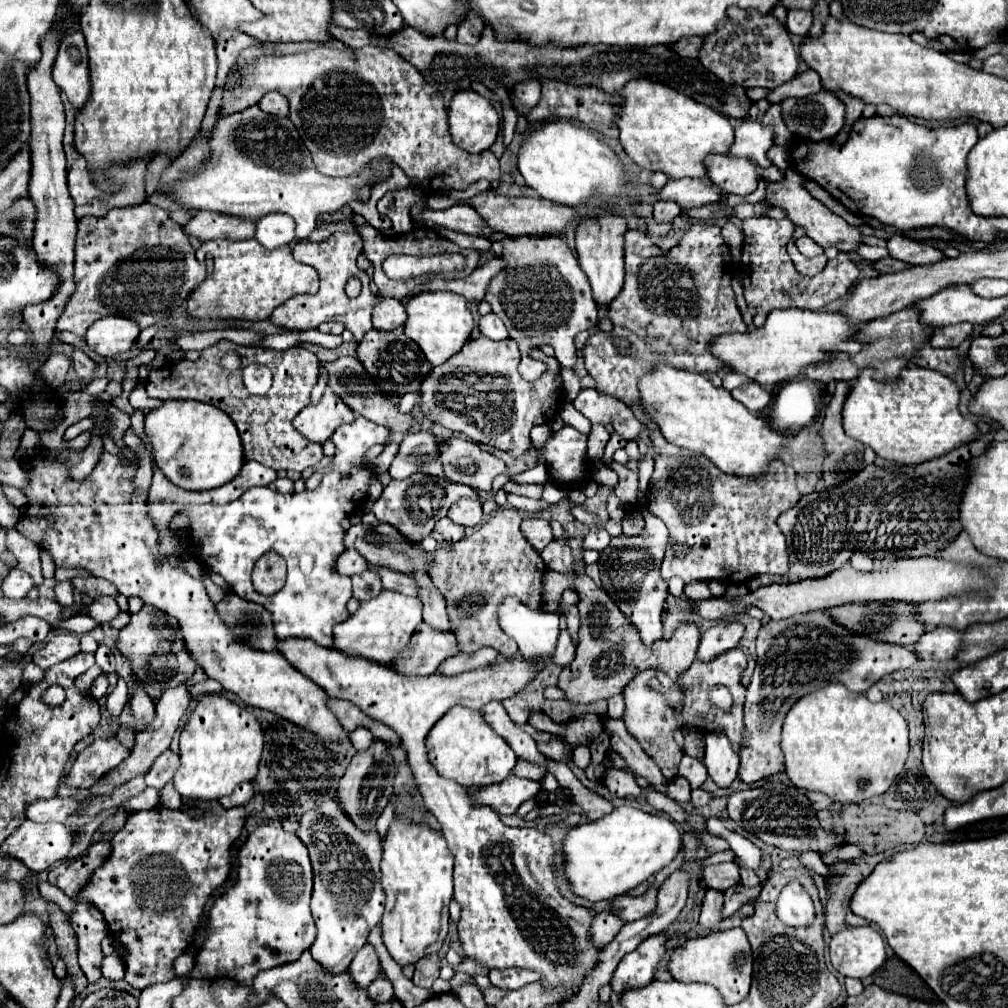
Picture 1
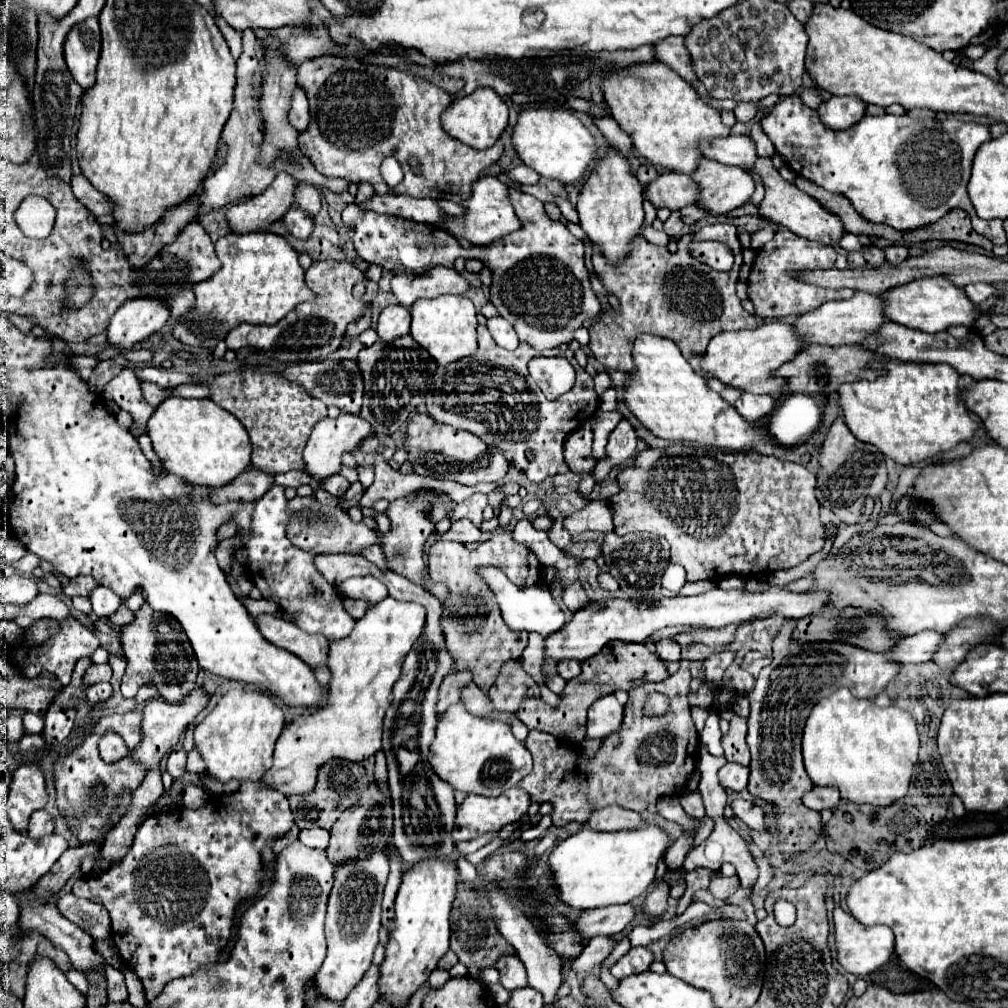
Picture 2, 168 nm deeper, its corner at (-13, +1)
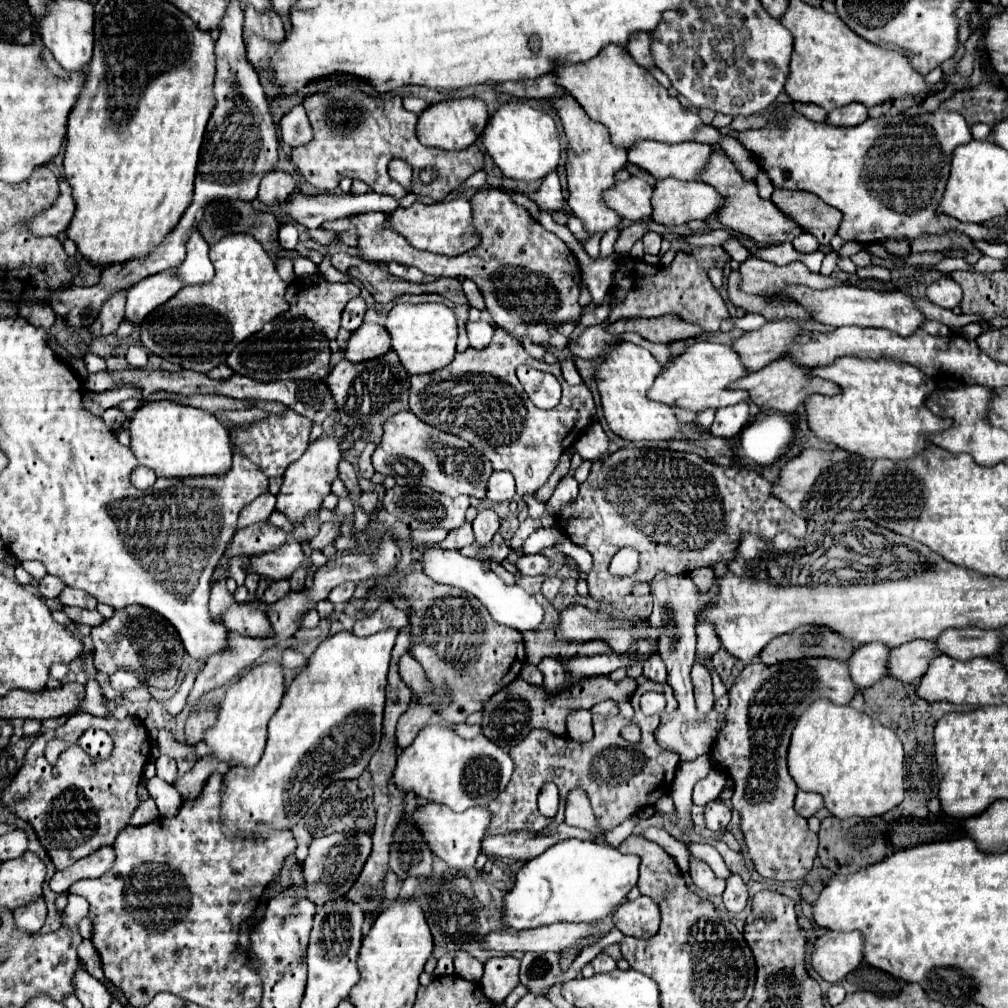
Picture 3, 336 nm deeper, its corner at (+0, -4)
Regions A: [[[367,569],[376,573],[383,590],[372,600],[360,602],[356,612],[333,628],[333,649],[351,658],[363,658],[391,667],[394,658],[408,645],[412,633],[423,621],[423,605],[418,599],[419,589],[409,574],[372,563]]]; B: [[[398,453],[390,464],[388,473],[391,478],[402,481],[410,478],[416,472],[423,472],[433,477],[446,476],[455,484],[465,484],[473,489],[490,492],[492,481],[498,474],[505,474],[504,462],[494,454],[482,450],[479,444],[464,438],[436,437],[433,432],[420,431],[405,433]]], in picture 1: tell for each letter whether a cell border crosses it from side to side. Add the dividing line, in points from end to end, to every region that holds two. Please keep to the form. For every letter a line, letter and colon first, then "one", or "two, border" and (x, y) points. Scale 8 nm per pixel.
A: two, border (383, 590), (398, 591), (417, 597)
B: two, border (435, 436), (436, 452), (443, 474)

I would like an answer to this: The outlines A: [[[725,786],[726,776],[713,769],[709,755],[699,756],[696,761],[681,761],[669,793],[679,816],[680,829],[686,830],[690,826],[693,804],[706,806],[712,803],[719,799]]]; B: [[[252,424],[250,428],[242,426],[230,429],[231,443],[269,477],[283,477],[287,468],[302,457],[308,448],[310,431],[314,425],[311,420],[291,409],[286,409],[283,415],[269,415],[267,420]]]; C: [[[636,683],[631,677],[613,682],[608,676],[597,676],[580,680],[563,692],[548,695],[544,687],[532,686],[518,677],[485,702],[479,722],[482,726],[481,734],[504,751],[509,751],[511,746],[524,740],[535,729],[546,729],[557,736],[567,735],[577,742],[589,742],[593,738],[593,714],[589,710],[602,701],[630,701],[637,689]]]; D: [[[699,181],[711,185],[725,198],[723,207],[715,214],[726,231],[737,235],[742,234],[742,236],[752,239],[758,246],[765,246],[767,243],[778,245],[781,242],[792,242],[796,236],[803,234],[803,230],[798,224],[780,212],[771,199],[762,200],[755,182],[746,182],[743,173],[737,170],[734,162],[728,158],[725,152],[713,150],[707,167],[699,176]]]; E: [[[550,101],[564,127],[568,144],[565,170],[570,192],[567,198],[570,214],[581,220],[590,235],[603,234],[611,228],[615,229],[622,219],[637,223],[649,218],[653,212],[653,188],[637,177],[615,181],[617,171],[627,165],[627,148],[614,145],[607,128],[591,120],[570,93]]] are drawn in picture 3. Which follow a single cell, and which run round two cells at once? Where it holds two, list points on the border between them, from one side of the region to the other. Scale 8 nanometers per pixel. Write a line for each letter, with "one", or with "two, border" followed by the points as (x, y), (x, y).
A: two, border (712, 768), (693, 786), (691, 791), (691, 801), (693, 803)
B: one
C: two, border (588, 710), (582, 708), (575, 709), (566, 717), (566, 734)
D: one
E: two, border (615, 181), (602, 193), (602, 200), (623, 218)

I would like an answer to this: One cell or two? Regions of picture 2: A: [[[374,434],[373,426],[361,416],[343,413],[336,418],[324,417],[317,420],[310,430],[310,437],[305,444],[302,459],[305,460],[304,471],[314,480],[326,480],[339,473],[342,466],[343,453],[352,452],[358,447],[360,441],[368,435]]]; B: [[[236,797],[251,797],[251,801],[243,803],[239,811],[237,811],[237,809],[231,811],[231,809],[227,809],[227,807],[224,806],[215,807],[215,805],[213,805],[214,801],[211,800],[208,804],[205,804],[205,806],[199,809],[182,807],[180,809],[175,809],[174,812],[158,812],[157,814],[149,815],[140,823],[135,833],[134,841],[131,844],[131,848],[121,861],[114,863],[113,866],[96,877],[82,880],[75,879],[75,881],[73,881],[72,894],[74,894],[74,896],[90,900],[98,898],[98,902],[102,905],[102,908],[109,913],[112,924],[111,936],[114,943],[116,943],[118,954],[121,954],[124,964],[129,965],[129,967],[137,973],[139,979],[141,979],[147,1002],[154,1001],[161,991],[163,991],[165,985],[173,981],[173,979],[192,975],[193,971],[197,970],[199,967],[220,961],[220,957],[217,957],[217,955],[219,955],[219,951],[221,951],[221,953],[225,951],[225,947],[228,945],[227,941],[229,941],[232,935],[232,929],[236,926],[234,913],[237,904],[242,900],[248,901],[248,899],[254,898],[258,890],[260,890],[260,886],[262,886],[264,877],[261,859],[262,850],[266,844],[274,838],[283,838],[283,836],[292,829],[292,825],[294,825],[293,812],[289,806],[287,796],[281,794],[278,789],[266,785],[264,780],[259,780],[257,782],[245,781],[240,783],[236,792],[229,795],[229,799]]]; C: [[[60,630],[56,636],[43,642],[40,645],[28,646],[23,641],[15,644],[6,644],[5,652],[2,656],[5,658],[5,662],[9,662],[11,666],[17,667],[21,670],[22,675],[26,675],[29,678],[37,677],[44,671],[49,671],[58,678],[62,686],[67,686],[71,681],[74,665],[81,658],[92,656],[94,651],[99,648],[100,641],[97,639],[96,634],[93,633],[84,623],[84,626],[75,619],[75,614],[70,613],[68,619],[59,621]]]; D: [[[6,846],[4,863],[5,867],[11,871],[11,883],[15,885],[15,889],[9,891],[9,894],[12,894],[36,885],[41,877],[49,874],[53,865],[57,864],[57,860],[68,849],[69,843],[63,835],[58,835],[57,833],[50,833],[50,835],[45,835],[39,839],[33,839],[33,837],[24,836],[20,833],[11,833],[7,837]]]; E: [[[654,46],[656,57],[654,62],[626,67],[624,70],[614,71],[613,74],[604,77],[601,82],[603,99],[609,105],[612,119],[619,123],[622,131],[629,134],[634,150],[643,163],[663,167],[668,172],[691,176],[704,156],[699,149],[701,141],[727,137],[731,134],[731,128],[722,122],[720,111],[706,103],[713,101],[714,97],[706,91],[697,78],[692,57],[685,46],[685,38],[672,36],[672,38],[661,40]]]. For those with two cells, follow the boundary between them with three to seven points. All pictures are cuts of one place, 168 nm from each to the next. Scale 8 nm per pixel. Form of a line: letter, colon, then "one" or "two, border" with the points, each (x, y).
A: one
B: one
C: one
D: one
E: two, border (655, 60), (663, 62), (672, 68), (693, 87), (695, 92), (705, 102)

